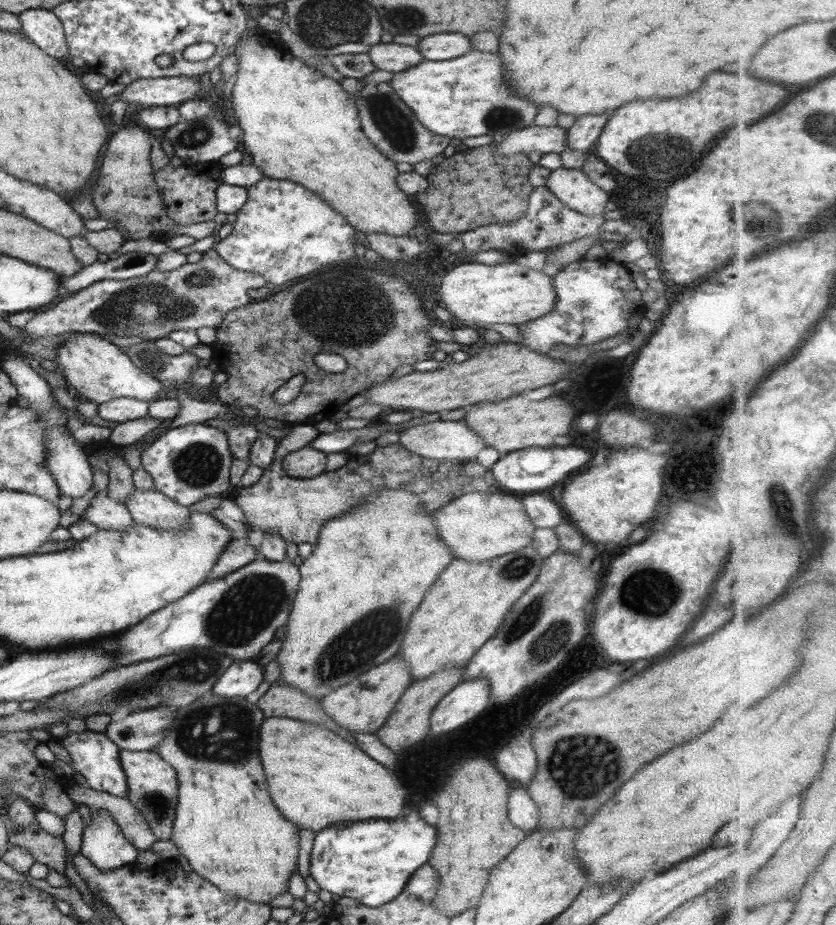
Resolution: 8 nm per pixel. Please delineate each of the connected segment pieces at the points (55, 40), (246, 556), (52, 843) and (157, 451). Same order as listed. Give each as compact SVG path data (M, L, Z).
M33 8L18 15L25 36L46 54L60 60L69 52L62 21L51 9Z
M248 538L233 540L220 554L214 568L210 568L210 575L205 579L205 582L232 574L235 570L254 562L259 556L255 546L249 544Z
M36 820L32 823L28 823L28 825L22 828L9 826L9 822L7 821L6 823L8 824L7 829L11 845L26 848L34 857L35 862L41 862L42 864L46 864L50 869L56 870L58 874L63 875L67 879L67 882L70 881L69 887L74 886L71 880L66 876L66 847L62 837L54 836L54 834L50 834L49 832L41 832Z
M200 424L168 429L156 438L140 458L140 466L152 475L154 489L174 502L189 507L206 497L219 497L230 488L229 470L234 456L224 431Z

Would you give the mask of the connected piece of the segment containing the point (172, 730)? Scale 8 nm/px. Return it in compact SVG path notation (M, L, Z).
M212 693L198 697L175 712L157 752L172 765L178 779L177 806L169 839L179 854L186 856L192 871L224 893L270 904L271 899L288 891L290 876L298 868L300 836L296 826L276 810L266 792L268 786L258 756L258 730L264 713L246 697L221 697Z

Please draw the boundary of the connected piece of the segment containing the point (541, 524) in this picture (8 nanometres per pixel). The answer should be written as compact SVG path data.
M534 492L521 498L524 511L536 529L554 529L566 518L560 504L548 496L548 492Z

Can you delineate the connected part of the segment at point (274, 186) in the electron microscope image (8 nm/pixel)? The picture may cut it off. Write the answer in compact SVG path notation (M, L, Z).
M267 177L246 189L248 200L236 213L236 221L232 223L231 234L224 239L222 237L213 246L214 250L230 266L238 270L246 270L246 272L256 272L267 282L280 286L292 280L308 278L314 272L322 270L324 266L350 264L356 258L354 251L354 242L357 240L356 229L346 221L344 215L334 211L332 206L311 190L292 181Z

